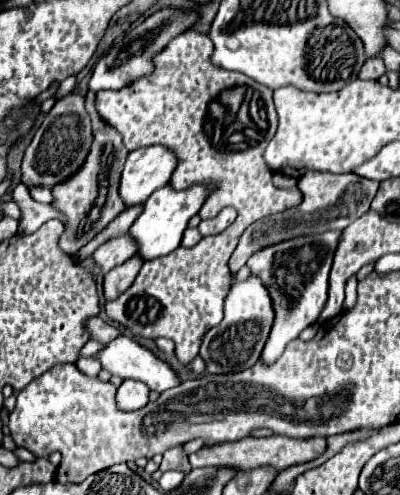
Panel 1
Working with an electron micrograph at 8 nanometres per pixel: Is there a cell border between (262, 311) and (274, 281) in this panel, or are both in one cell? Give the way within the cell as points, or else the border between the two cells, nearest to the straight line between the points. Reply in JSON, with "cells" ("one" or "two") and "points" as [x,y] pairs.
{"cells":"two","points":[[251,275],[258,277],[268,289],[274,311],[273,326],[267,342],[261,351],[259,361]]}

